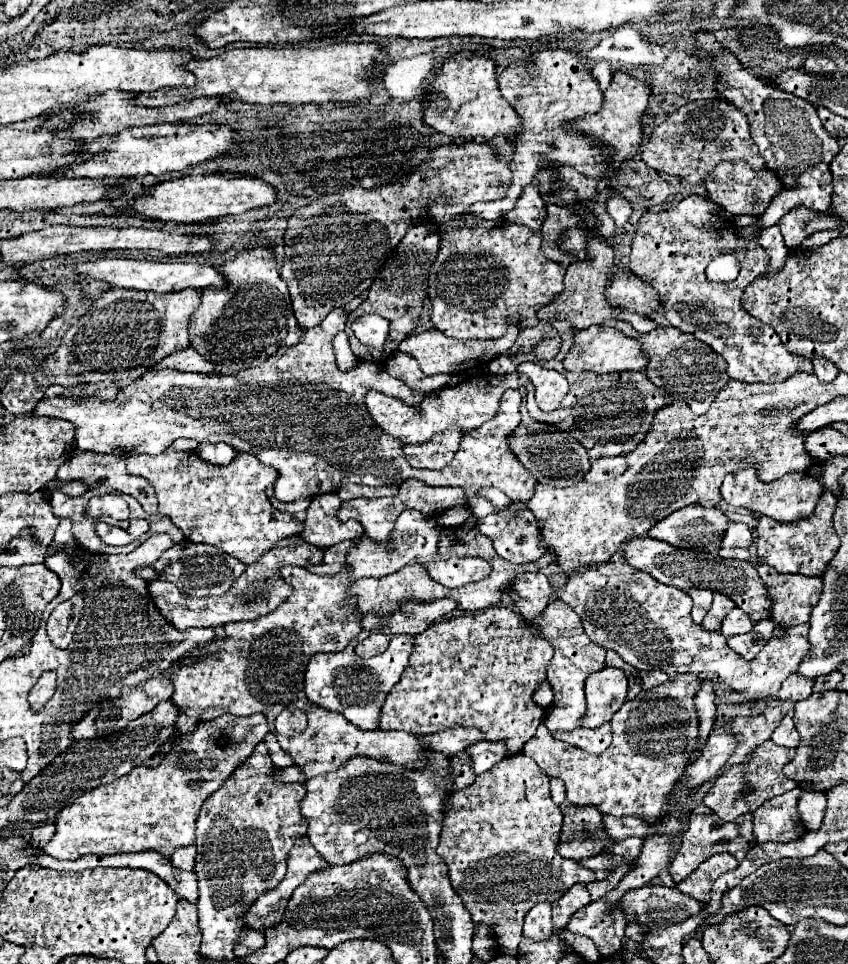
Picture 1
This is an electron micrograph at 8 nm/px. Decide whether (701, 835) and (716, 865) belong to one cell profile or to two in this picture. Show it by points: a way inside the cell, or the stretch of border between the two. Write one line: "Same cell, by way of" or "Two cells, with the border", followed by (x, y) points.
Two cells, with the border (676, 883), (689, 876), (692, 871), (695, 871), (701, 862), (721, 852), (731, 853), (740, 863)

